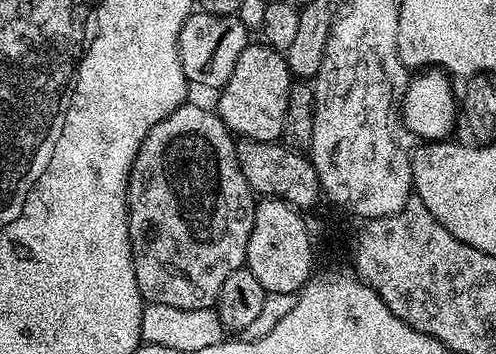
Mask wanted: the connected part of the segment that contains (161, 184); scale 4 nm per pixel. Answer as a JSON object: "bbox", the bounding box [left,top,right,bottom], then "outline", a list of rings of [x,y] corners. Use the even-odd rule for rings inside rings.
{"bbox":[128,104,258,309],"outline":[[[192,104],[180,105],[170,115],[166,115],[166,119],[159,121],[148,132],[138,151],[136,162],[132,164],[132,173],[128,177],[128,238],[132,244],[132,262],[138,279],[138,287],[145,302],[166,304],[182,309],[211,309],[219,302],[222,283],[226,283],[230,271],[245,268],[248,259],[250,231],[254,227],[254,215],[258,201],[251,187],[246,183],[246,175],[242,175],[242,167],[238,167],[236,141],[233,134],[228,132],[228,128],[224,126],[223,121],[211,108],[208,108],[209,110],[203,109],[200,105]]]}

